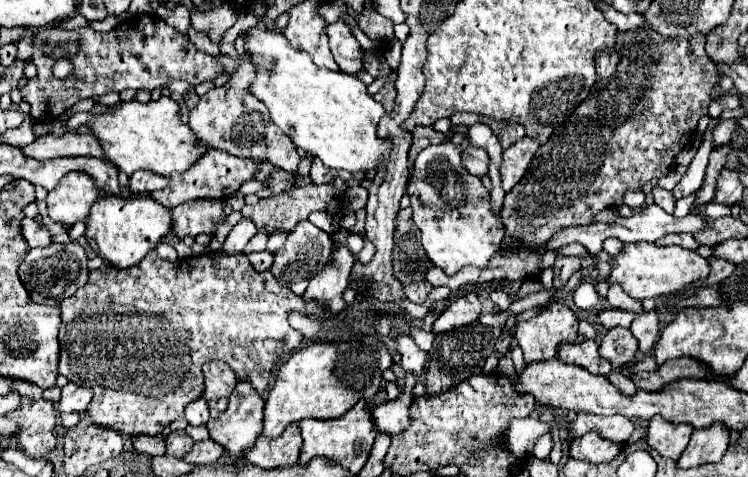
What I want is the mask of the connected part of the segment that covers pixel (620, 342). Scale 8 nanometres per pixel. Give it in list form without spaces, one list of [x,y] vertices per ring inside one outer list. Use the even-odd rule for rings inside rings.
[[[628,328],[608,330],[608,334],[600,344],[600,356],[612,364],[612,372],[608,374],[608,380],[616,384],[616,388],[622,388],[626,394],[636,392],[636,386],[632,380],[628,380],[622,374],[622,368],[636,358],[636,352],[638,352],[638,340]]]

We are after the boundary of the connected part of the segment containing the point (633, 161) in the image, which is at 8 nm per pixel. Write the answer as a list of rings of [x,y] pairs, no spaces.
[[[644,22],[640,28],[636,30],[628,30],[628,32],[618,32],[616,36],[616,44],[612,48],[612,52],[602,52],[596,56],[596,70],[598,70],[598,80],[596,84],[592,86],[592,92],[588,94],[588,98],[572,112],[572,116],[568,116],[568,120],[564,120],[564,124],[560,124],[560,128],[556,128],[552,132],[552,136],[548,138],[546,144],[542,144],[530,166],[528,166],[528,172],[522,176],[522,180],[504,196],[504,208],[502,208],[502,222],[504,222],[504,228],[506,228],[506,234],[512,234],[516,236],[524,246],[528,248],[536,248],[540,246],[540,250],[520,250],[520,252],[500,252],[496,254],[490,262],[488,262],[488,268],[476,268],[476,266],[466,266],[462,268],[462,272],[456,272],[454,276],[448,276],[444,274],[440,268],[428,268],[428,272],[424,274],[424,280],[432,286],[448,286],[450,290],[458,290],[460,286],[464,284],[484,284],[484,282],[492,282],[492,280],[530,280],[534,276],[540,276],[540,258],[544,254],[544,248],[542,244],[546,244],[548,238],[552,238],[554,232],[562,230],[562,228],[568,228],[568,226],[586,226],[592,222],[592,216],[596,216],[600,210],[604,208],[614,208],[614,206],[620,206],[622,204],[622,196],[626,190],[636,190],[638,186],[644,186],[646,182],[654,182],[654,178],[662,178],[670,172],[676,156],[686,148],[686,144],[692,140],[694,132],[696,132],[696,126],[698,126],[698,120],[702,116],[708,114],[708,106],[710,106],[710,98],[712,98],[712,90],[718,82],[718,68],[716,64],[712,64],[712,60],[708,58],[706,50],[704,50],[704,44],[706,44],[706,36],[704,34],[694,34],[690,38],[666,38],[666,36],[660,36],[658,32],[654,32],[648,22]]]

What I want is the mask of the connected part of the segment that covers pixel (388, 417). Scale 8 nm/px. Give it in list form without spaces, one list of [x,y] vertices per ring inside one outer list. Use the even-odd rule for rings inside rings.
[[[406,374],[406,390],[400,394],[400,398],[384,402],[376,406],[370,414],[380,432],[386,434],[400,434],[406,426],[410,426],[410,404],[412,404],[412,388],[416,384],[416,378],[412,374]]]

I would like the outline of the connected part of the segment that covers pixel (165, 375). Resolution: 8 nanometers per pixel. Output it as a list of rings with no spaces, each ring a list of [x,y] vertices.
[[[152,250],[152,252],[146,254],[146,258],[140,264],[136,264],[136,266],[132,266],[128,270],[118,270],[112,264],[104,262],[98,270],[92,270],[90,272],[88,282],[80,290],[76,290],[74,296],[70,296],[68,300],[62,300],[62,304],[60,304],[62,326],[60,326],[60,332],[58,332],[58,342],[60,342],[60,366],[58,366],[58,372],[60,372],[60,376],[66,376],[70,382],[80,384],[80,386],[86,386],[86,388],[90,388],[94,392],[92,406],[88,406],[88,414],[90,414],[90,418],[96,424],[114,428],[114,430],[118,430],[124,436],[144,436],[144,434],[156,436],[156,434],[162,434],[162,430],[170,422],[174,422],[178,418],[184,418],[186,404],[194,402],[196,398],[200,398],[204,394],[202,366],[208,360],[216,360],[216,358],[224,360],[236,372],[236,378],[238,380],[248,380],[258,394],[264,394],[268,390],[268,382],[270,382],[272,368],[286,354],[294,352],[300,346],[300,342],[302,342],[302,334],[298,330],[290,328],[290,324],[288,324],[290,310],[296,310],[296,312],[306,314],[306,316],[312,316],[312,318],[324,316],[324,320],[328,324],[342,326],[342,320],[338,320],[334,316],[326,316],[324,310],[322,310],[322,306],[318,302],[304,302],[300,296],[292,294],[268,270],[266,272],[256,272],[252,268],[252,264],[248,262],[246,254],[226,254],[226,252],[220,250],[220,252],[204,252],[204,254],[198,254],[198,256],[188,256],[188,258],[182,258],[178,262],[166,262],[166,260],[158,258],[158,254]]]

